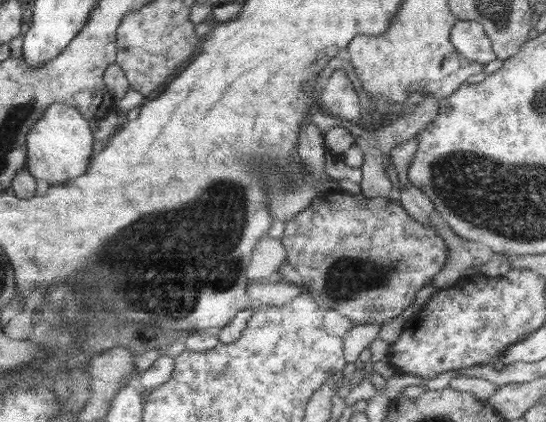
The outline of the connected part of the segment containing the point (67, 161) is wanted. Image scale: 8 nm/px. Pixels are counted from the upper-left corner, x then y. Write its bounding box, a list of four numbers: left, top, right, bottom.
[24,103,93,186]

